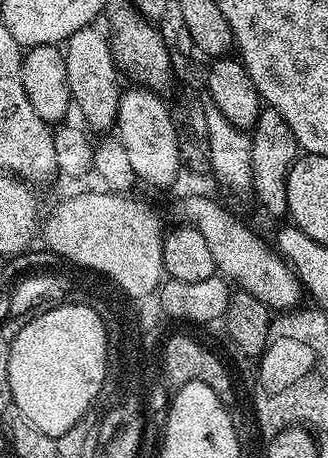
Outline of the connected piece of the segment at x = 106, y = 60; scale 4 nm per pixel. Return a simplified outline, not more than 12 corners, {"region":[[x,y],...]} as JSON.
{"region":[[95,26],[63,52],[73,104],[91,130],[115,126],[122,86]]}

